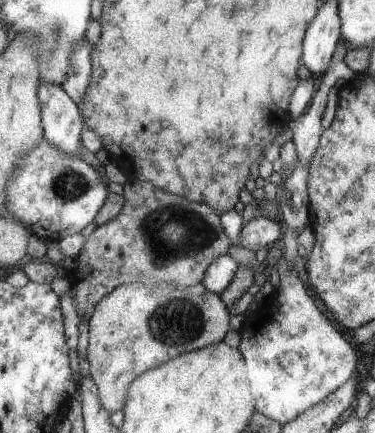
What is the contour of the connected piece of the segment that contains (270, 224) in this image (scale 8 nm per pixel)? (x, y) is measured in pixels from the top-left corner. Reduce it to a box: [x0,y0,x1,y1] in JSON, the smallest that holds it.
[239,217,284,252]

